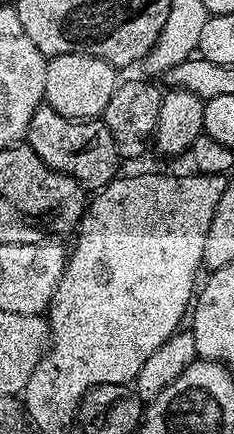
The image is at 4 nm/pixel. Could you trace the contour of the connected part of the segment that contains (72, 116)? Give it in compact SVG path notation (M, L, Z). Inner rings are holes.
M74 52L50 57L45 70L46 107L57 110L70 120L93 120L102 117L105 106L109 106L109 98L113 98L113 90L117 83L117 70L109 62L96 56Z

